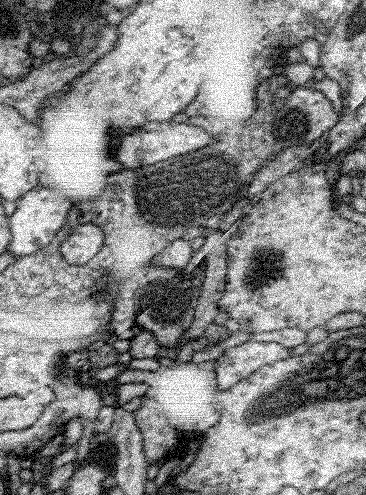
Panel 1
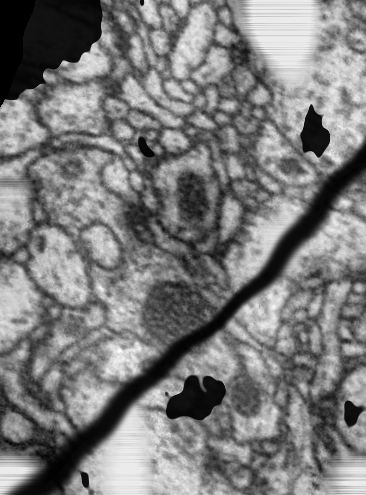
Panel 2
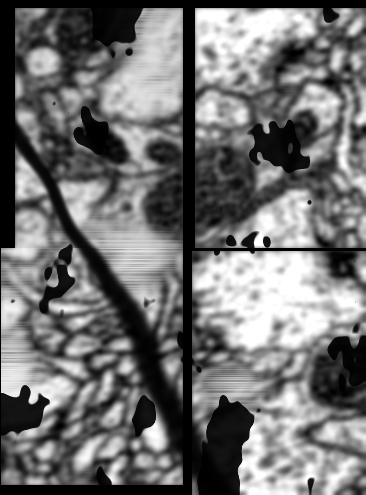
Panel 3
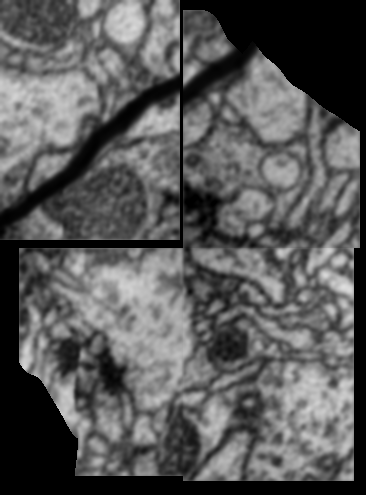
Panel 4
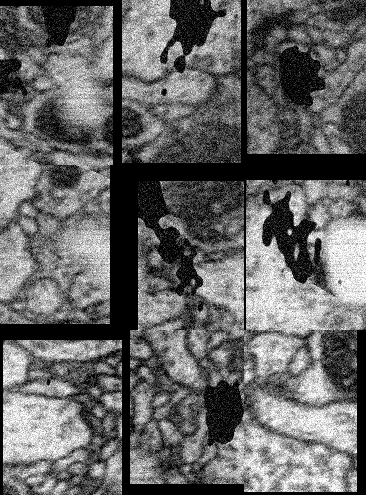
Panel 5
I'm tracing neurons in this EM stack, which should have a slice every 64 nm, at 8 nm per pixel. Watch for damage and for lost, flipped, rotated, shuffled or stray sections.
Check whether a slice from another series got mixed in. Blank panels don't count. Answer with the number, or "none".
none

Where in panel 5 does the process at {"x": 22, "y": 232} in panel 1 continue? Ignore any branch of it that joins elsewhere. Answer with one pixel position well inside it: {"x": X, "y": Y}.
{"x": 71, "y": 179}

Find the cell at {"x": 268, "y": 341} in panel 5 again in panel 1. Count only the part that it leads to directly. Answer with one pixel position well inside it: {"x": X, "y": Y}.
{"x": 291, "y": 337}

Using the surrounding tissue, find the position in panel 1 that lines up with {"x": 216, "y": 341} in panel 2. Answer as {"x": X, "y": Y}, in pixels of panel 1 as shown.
{"x": 249, "y": 169}

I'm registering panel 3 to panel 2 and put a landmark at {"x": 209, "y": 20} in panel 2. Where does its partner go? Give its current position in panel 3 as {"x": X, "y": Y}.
{"x": 164, "y": 449}

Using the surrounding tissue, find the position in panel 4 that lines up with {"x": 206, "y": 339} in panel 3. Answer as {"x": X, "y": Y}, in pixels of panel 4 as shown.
{"x": 202, "y": 312}

